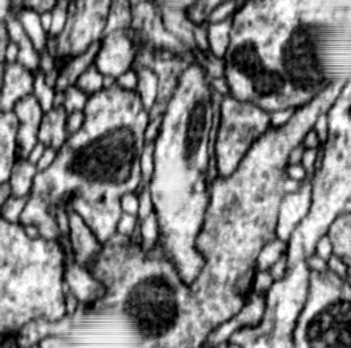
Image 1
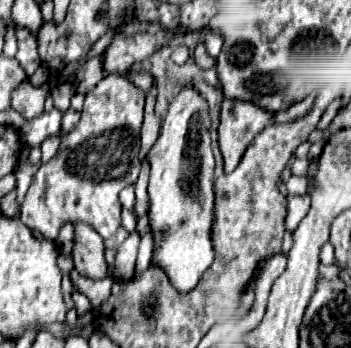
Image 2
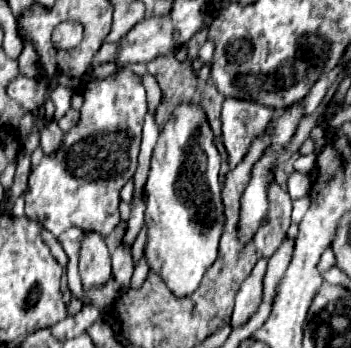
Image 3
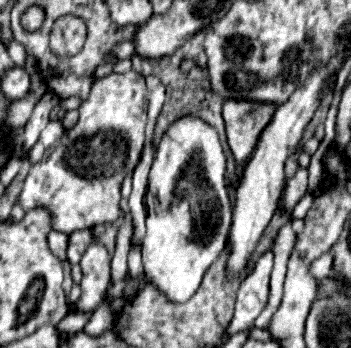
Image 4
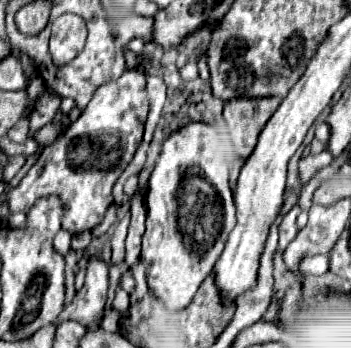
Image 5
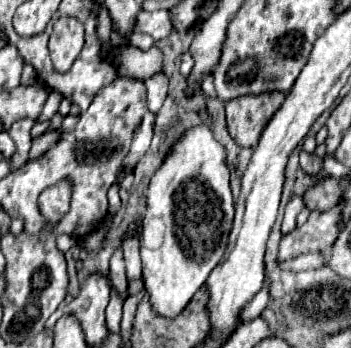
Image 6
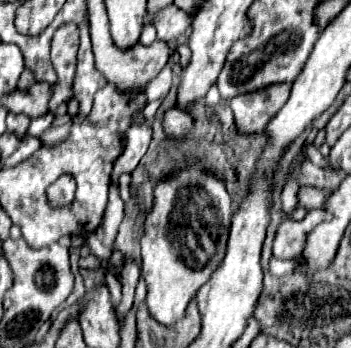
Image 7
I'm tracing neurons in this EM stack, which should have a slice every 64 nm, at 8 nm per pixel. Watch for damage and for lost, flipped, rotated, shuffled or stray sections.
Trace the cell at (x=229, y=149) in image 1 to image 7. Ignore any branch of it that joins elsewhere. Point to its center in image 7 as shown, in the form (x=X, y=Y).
(x=253, y=110)

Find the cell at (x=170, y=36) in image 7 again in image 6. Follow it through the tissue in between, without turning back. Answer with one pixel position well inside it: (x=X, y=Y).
(x=161, y=24)

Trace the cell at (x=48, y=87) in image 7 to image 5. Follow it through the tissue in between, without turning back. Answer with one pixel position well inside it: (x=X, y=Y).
(x=0, y=111)

